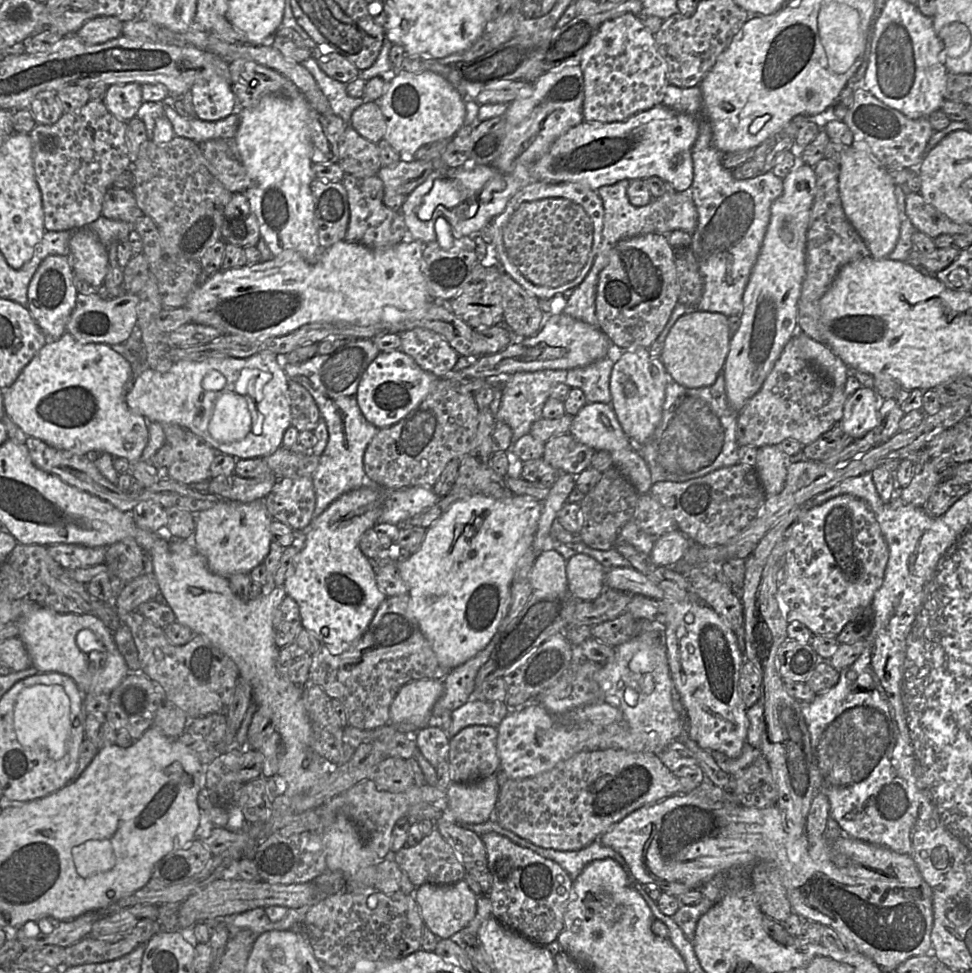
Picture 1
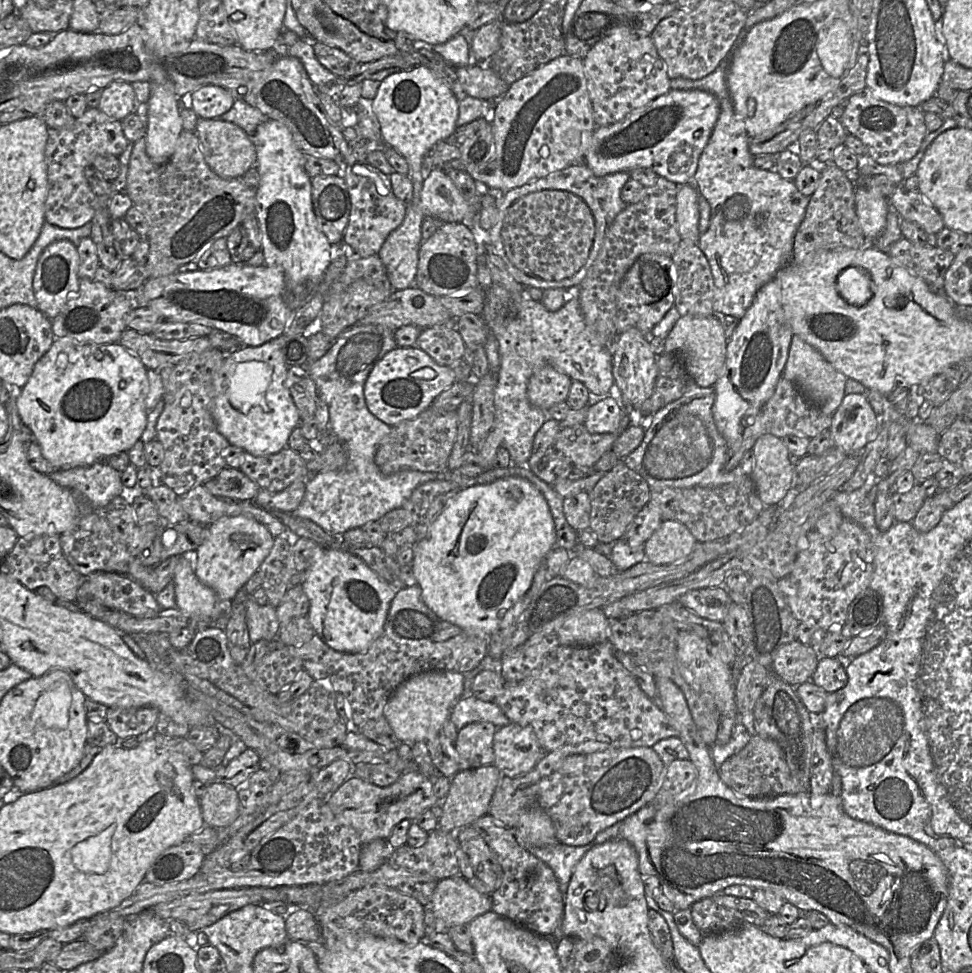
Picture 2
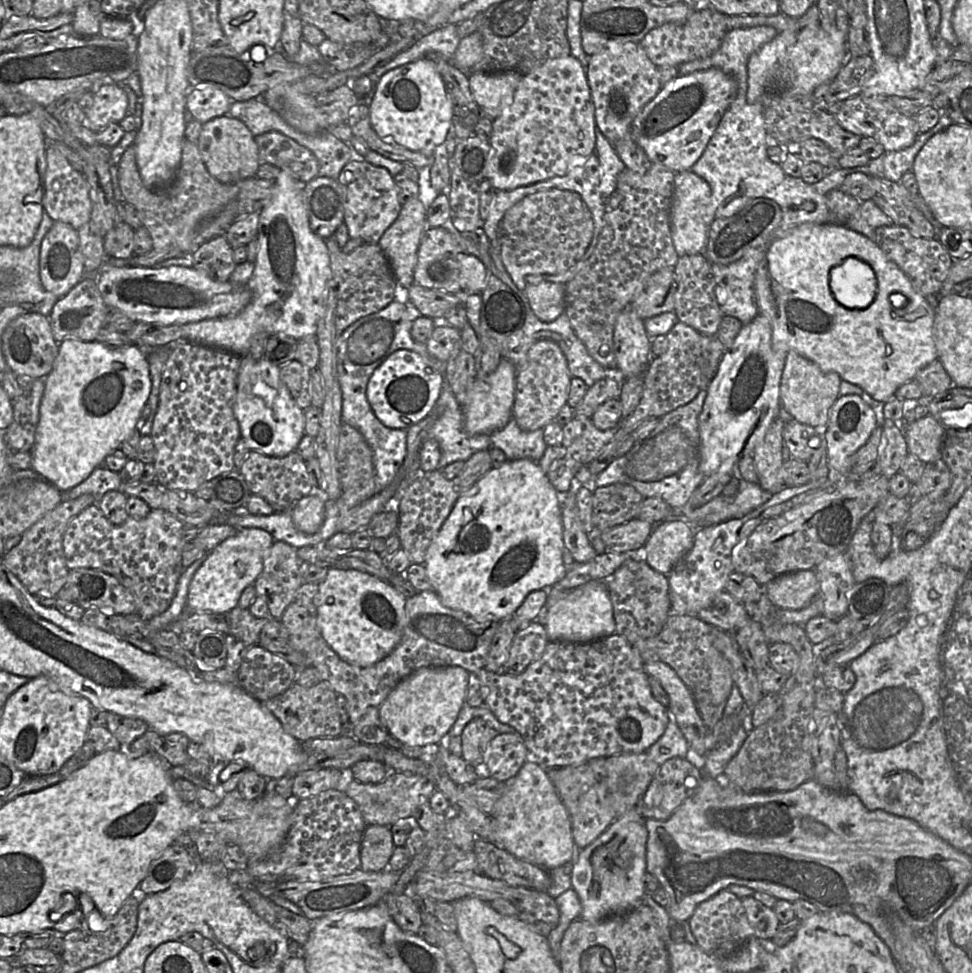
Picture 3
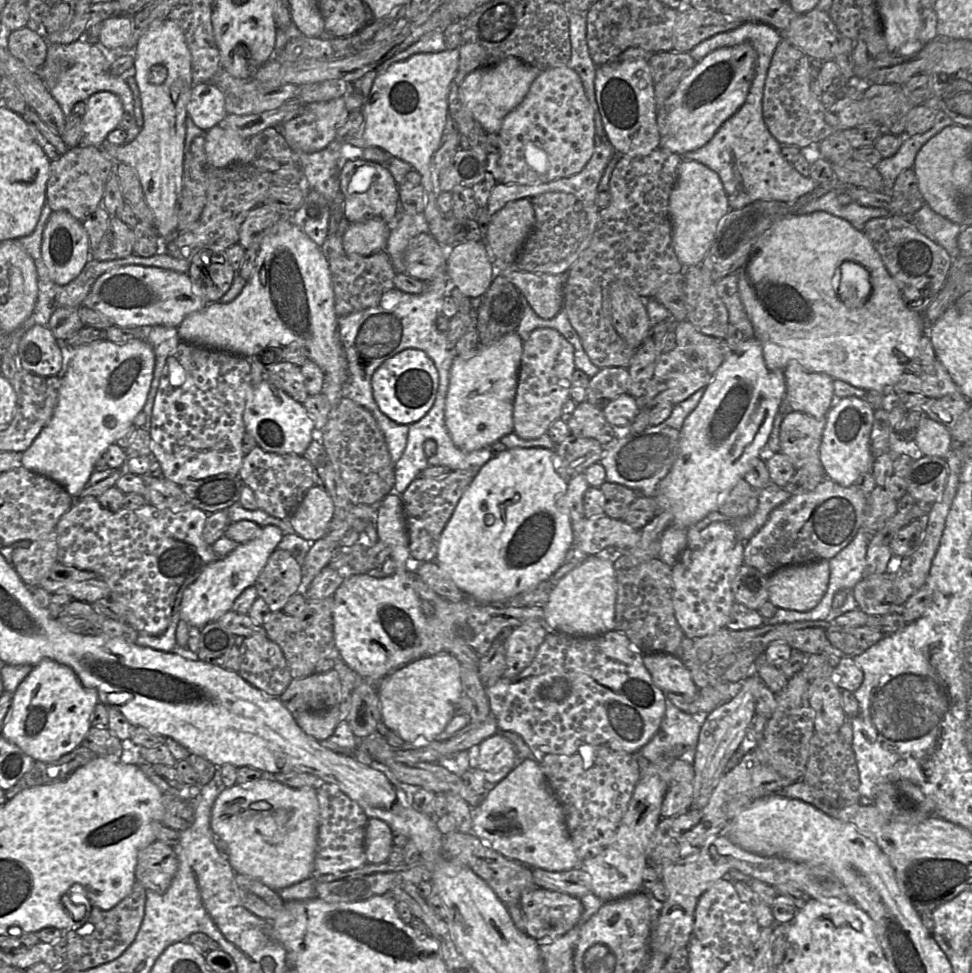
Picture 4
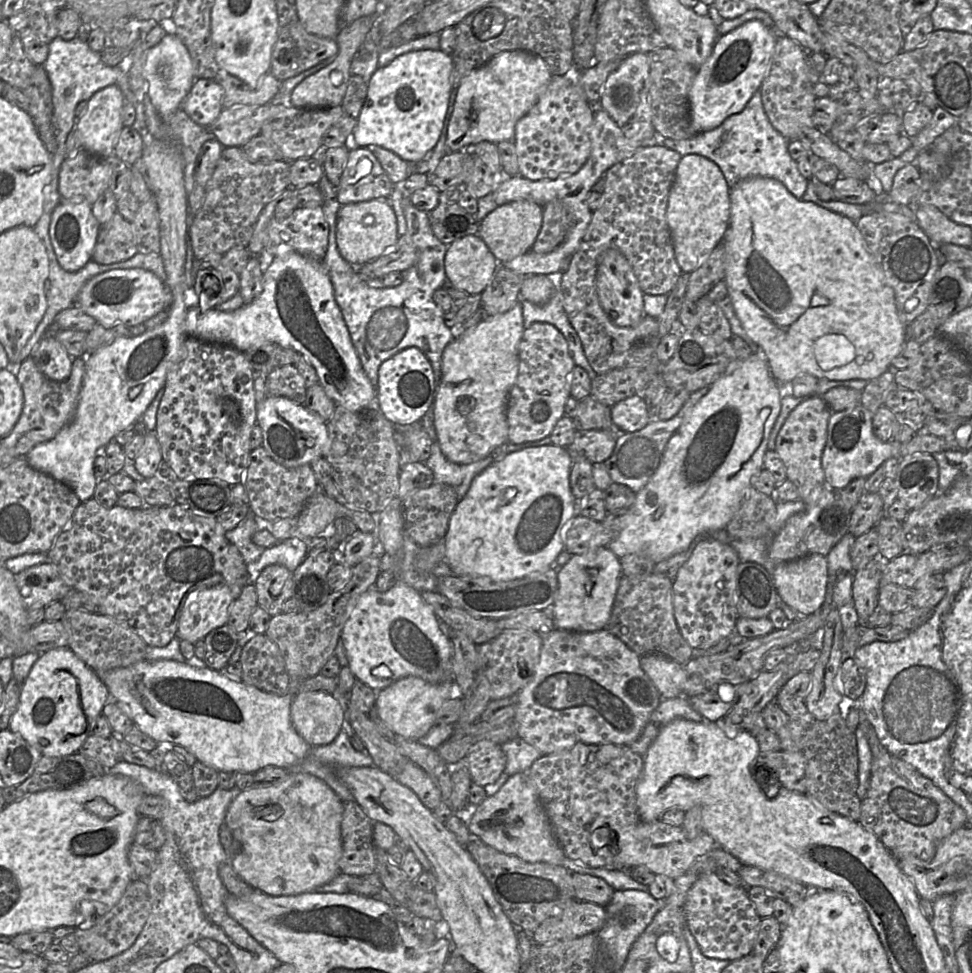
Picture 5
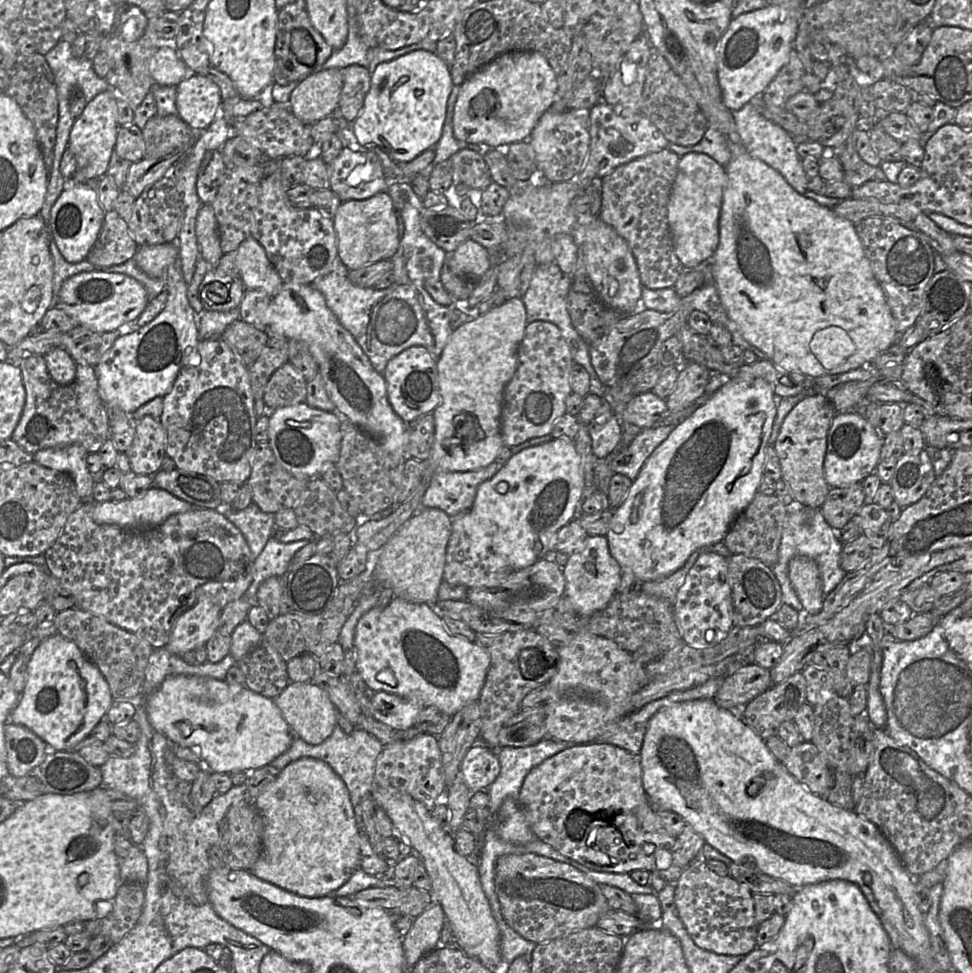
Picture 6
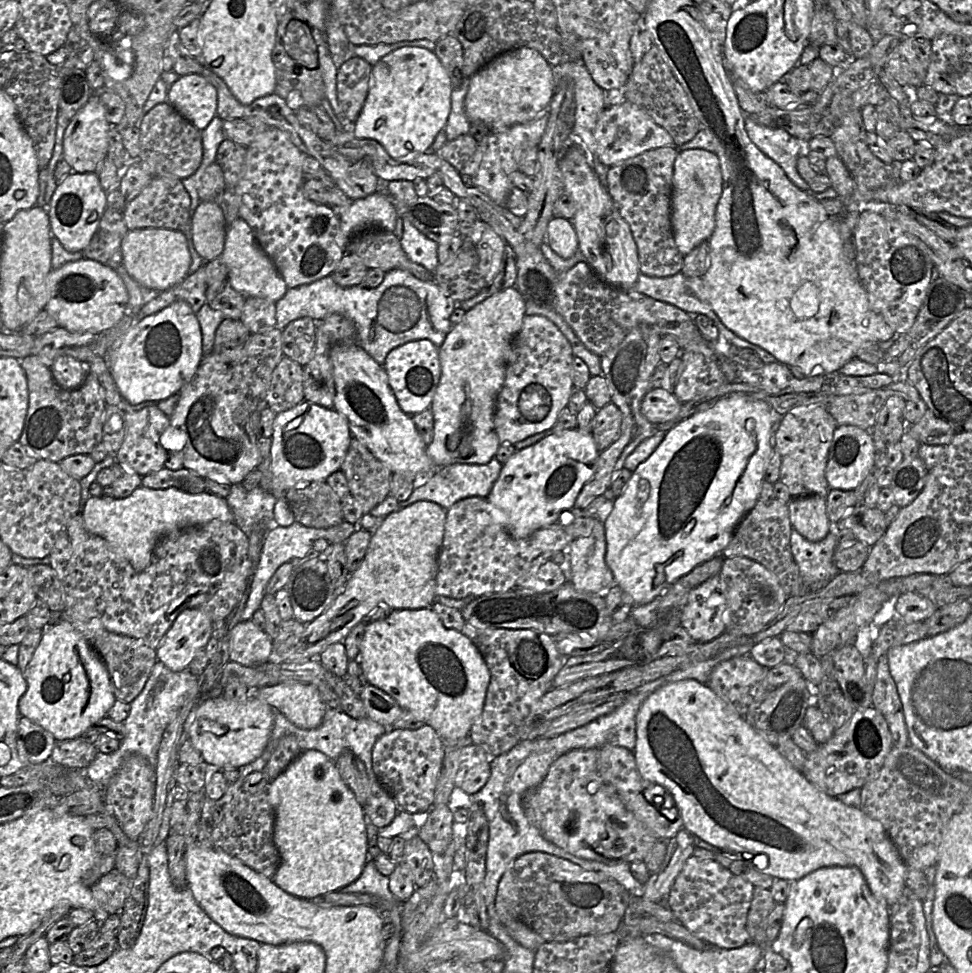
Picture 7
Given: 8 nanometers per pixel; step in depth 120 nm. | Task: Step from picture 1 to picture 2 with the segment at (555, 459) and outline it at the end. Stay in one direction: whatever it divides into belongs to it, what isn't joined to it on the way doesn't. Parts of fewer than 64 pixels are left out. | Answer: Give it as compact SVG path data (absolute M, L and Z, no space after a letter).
M630 414L621 416L619 429L615 433L591 434L586 427L576 425L562 428L553 447L561 452L573 467L593 467L608 451L619 435L630 425Z

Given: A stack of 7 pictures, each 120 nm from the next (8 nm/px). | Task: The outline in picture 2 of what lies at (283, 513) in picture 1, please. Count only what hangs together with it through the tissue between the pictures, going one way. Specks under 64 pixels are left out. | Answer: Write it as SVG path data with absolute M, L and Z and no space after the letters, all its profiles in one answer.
M296 481L280 492L261 490L253 502L267 511L293 512L306 492L306 481Z

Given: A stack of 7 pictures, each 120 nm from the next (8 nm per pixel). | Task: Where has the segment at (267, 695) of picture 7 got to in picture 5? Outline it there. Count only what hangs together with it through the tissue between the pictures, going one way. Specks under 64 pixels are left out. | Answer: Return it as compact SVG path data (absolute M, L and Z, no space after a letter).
M306 691L293 695L290 717L296 732L310 746L321 746L337 737L344 713L332 694Z

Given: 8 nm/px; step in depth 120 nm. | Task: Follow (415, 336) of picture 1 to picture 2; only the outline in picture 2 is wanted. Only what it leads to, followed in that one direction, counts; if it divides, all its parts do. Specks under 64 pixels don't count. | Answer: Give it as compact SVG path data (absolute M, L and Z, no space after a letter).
M453 323L425 328L416 347L428 354L439 366L451 367L463 358L466 345Z

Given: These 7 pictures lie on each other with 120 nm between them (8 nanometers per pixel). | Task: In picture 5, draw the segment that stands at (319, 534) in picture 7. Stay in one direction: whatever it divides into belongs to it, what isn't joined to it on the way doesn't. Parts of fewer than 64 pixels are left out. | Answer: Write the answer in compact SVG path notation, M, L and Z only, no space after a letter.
M290 537L278 544L266 548L259 559L247 564L250 575L250 583L254 583L261 571L273 564L285 566L289 571L294 572L308 554L308 541L304 537Z

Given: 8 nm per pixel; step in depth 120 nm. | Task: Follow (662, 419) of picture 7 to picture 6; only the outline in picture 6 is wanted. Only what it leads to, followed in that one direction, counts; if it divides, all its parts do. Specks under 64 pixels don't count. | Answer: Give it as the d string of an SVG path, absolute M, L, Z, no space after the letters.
M648 391L634 396L626 403L622 411L622 421L641 429L651 428L667 410L666 401Z

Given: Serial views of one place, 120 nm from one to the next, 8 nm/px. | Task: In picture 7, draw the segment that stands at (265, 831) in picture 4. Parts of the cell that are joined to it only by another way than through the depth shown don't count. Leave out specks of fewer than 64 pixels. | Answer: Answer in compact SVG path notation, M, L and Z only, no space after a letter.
M316 750L302 751L292 763L266 788L275 811L274 843L281 862L273 882L285 892L298 898L311 900L342 888L356 881L367 863L368 820L363 806L341 777L335 763Z

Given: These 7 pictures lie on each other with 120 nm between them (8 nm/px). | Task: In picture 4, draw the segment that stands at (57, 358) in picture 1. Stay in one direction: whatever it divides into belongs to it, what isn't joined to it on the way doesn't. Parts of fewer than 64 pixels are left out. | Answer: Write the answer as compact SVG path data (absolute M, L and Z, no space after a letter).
M102 340L72 348L65 369L61 375L59 375L60 387L58 391L58 401L52 418L42 429L31 446L24 453L22 453L22 465L24 468L52 479L60 484L74 499L79 499L82 491L88 485L90 476L94 471L94 467L98 459L101 458L107 449L112 444L116 443L116 441L133 425L135 417L142 411L153 380L154 368L155 354L147 340L131 340L126 343L114 343L109 340Z

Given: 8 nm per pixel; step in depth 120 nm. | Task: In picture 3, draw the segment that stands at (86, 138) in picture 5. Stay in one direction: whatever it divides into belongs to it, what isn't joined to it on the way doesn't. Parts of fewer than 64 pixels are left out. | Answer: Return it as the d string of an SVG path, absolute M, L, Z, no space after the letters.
M119 84L102 85L94 93L92 107L82 122L94 132L106 128L109 124L120 123L127 115L128 96Z

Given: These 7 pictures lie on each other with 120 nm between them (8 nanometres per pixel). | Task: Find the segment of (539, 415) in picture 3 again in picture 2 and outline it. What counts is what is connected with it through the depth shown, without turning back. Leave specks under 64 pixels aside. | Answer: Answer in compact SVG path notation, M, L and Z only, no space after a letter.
M545 365L536 369L528 381L528 400L547 412L552 406L567 400L572 381L566 374Z

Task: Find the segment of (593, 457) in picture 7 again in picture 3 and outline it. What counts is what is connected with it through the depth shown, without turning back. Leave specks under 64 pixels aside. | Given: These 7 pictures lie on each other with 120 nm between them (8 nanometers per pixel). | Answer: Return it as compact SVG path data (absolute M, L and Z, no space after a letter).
M530 459L506 460L500 467L491 468L460 495L439 532L430 543L426 552L424 567L434 592L444 606L462 611L478 622L501 621L509 618L530 592L548 589L565 576L567 568L562 559L563 549L562 499L560 494L550 483L538 462Z

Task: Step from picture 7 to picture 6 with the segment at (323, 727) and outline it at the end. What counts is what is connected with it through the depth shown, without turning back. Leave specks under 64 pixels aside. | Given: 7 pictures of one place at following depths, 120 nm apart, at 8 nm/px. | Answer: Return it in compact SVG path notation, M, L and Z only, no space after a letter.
M337 724L332 734L319 745L309 744L295 735L288 750L274 759L269 765L282 770L290 763L303 757L311 757L326 762L345 783L354 808L356 821L362 830L361 803L372 794L375 787L376 760L383 747L384 745L376 737L364 729L355 727L351 733L345 733Z

